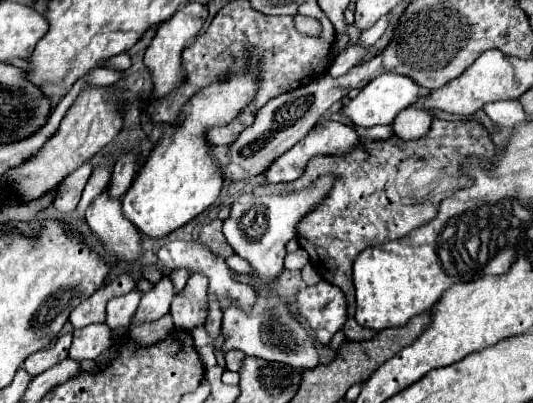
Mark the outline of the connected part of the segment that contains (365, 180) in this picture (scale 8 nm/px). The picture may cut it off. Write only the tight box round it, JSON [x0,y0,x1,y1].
[253,119,497,341]

